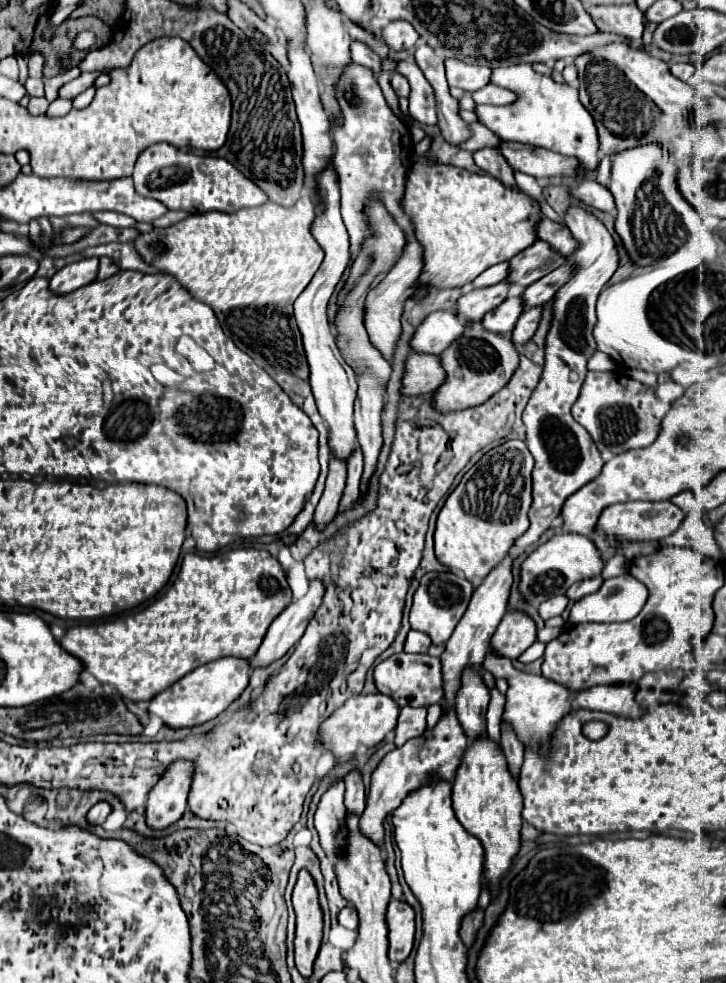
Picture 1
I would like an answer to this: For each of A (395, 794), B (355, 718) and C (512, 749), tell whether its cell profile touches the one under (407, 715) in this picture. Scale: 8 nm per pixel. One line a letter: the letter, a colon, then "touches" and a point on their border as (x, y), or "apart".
A: touches (412, 737)
B: touches (397, 718)
C: apart

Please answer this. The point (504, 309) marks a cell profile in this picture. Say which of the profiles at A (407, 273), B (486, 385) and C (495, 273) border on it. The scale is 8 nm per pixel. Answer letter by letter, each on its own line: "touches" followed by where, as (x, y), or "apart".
A: apart
B: touches (492, 331)
C: apart

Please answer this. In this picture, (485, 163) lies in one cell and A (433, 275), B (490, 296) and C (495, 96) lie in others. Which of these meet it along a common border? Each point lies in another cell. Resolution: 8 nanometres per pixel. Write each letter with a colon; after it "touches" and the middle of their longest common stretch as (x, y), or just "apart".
A: touches (499, 181)
B: apart
C: apart

